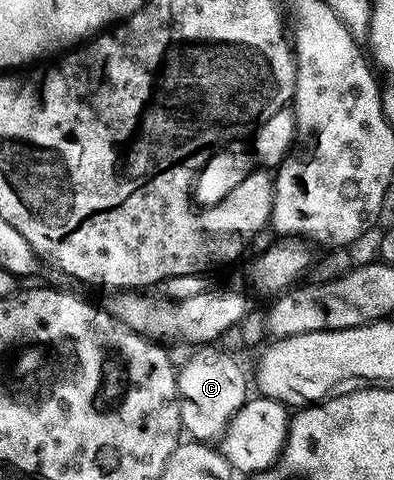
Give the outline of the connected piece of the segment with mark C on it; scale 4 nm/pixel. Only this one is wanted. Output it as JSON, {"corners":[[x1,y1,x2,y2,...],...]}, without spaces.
{"corners":[[214,343,198,345,187,362,178,369,182,427,194,441,217,442,227,432,231,418,249,397,247,376,232,353]]}

